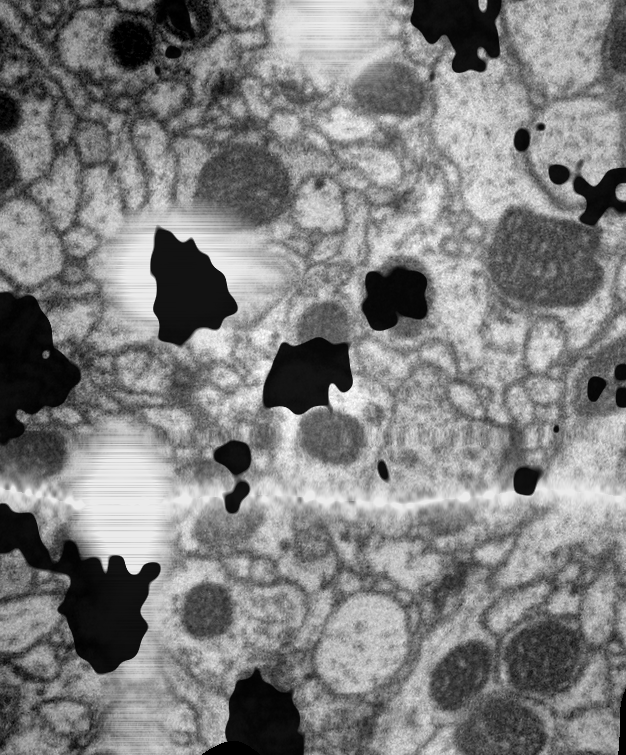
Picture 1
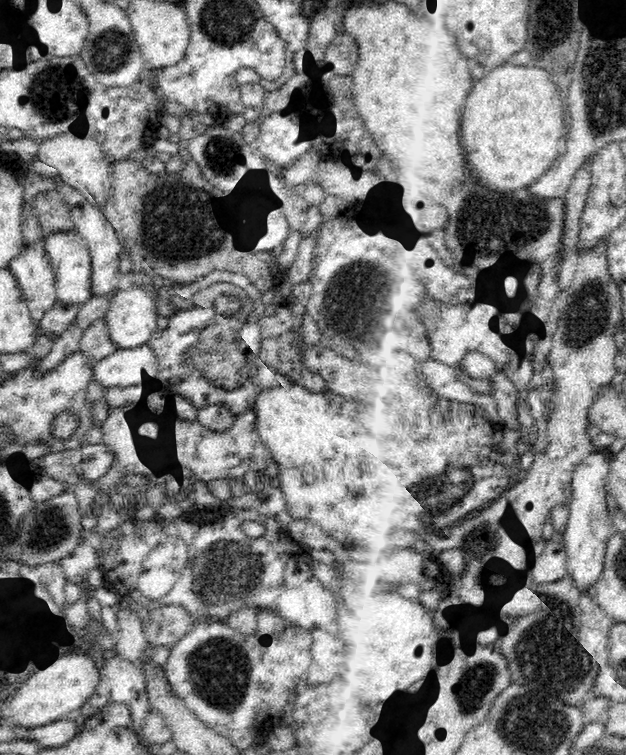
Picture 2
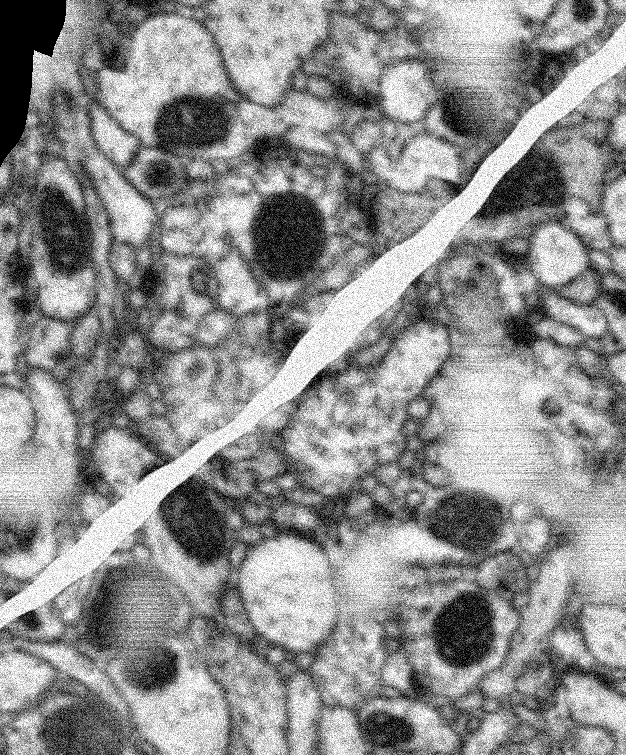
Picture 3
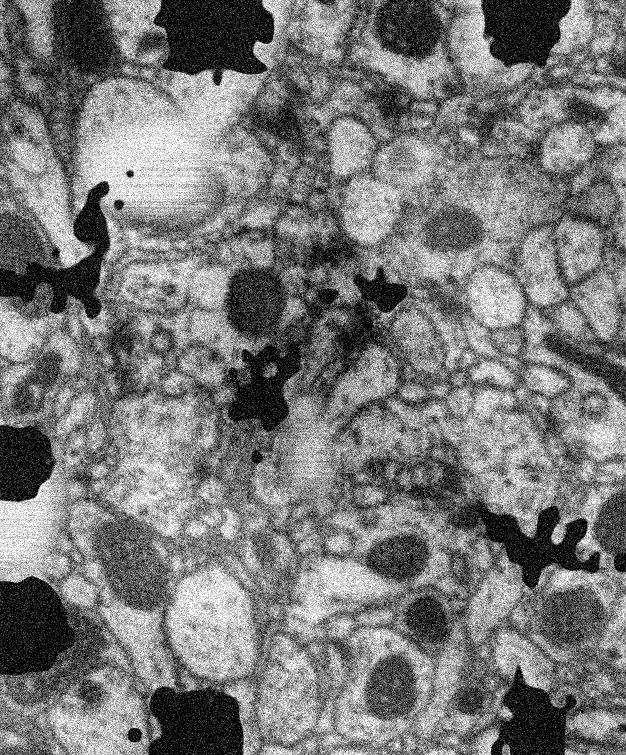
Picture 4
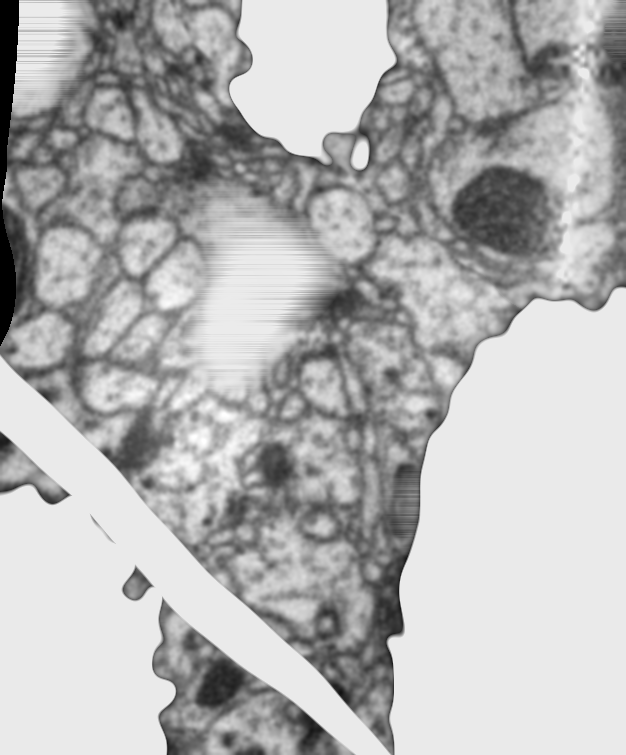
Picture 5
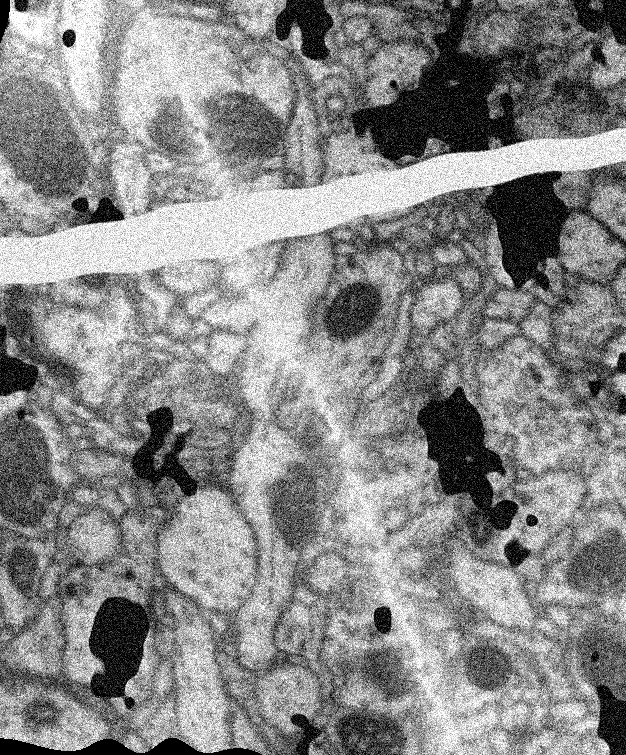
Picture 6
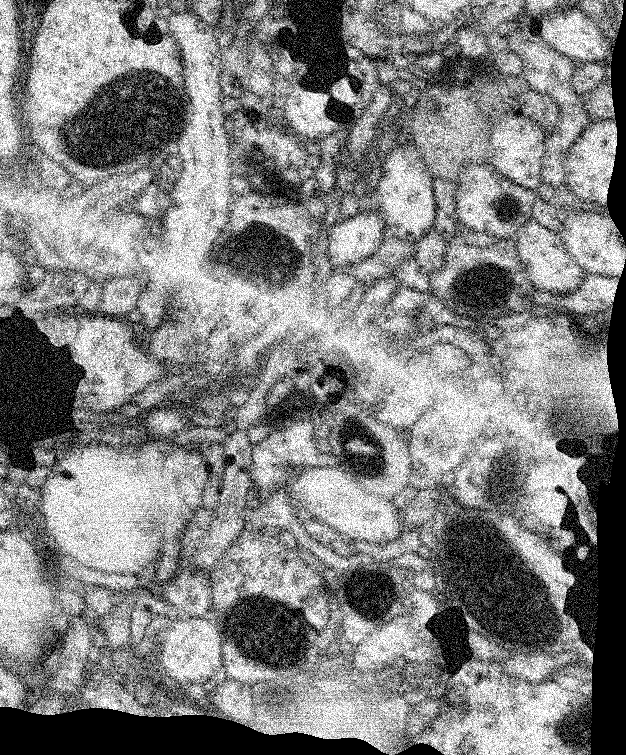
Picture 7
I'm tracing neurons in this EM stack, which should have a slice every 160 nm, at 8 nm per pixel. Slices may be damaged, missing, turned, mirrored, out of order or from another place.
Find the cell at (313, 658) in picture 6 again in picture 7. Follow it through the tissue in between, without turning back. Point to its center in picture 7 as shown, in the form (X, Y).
(189, 593)

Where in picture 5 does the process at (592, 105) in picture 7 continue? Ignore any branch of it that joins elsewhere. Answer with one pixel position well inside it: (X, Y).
(38, 186)

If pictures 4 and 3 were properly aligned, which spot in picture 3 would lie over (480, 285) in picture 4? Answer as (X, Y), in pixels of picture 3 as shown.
(533, 233)

